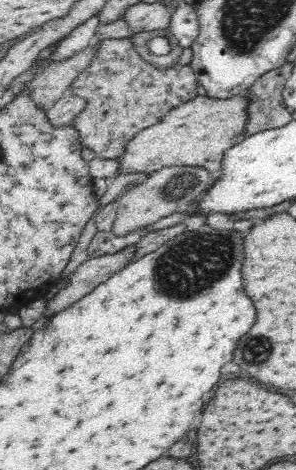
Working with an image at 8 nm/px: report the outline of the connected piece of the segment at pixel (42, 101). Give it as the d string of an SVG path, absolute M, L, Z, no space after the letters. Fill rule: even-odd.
M94 41L91 46L80 50L77 55L45 67L45 71L38 73L29 84L28 93L32 101L45 113L51 109L53 103L61 99L71 83L91 65L97 55L99 44L99 41Z

